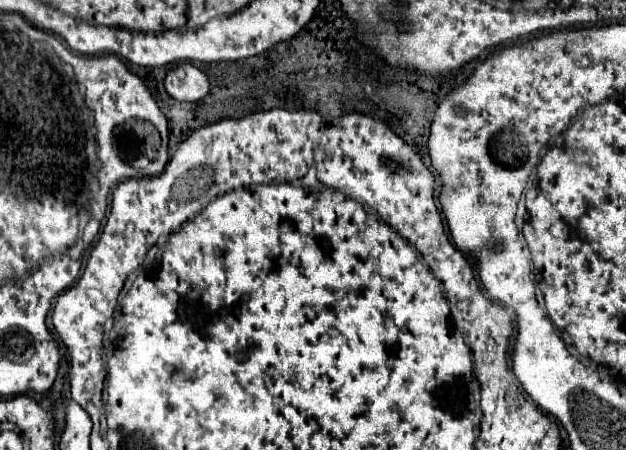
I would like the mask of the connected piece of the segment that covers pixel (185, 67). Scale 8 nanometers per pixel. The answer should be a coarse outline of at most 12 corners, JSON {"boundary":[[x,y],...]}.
{"boundary":[[191,63],[165,77],[177,101],[199,101],[209,93],[209,77]]}

